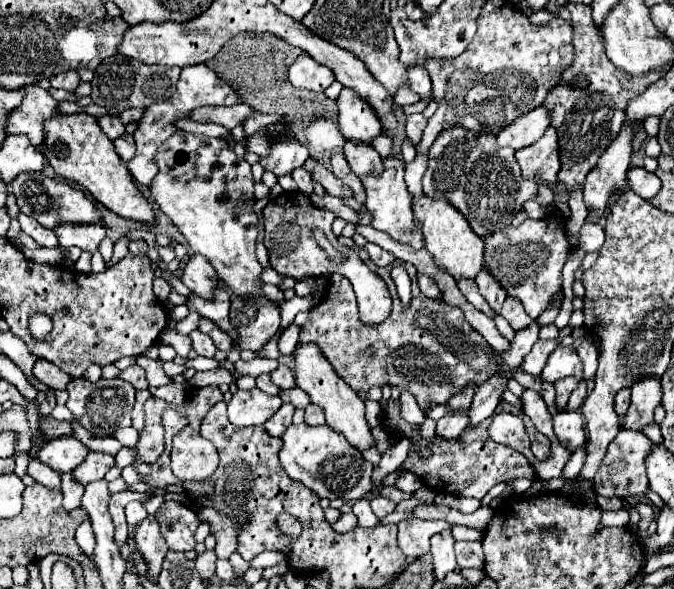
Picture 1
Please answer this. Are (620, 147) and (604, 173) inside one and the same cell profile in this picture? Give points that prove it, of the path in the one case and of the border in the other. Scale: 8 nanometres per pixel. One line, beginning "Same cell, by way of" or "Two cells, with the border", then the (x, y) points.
Same cell, by way of (612, 160)

